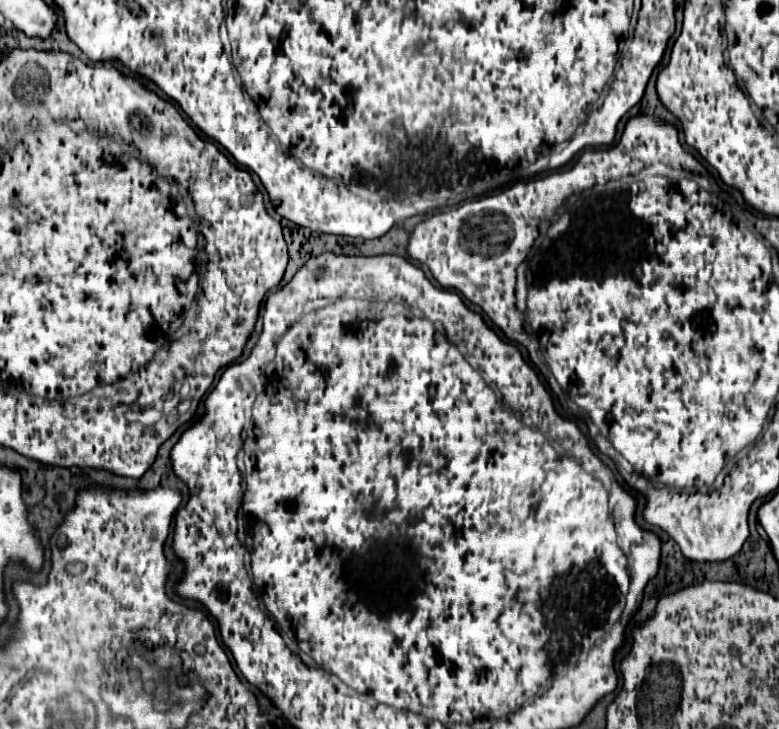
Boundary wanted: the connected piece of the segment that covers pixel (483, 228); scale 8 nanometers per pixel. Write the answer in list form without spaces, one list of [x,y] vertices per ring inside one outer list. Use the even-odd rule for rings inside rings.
[[[638,115],[626,123],[618,145],[608,147],[606,153],[599,153],[599,149],[586,149],[574,166],[566,171],[553,171],[543,179],[518,181],[500,192],[467,201],[458,209],[432,215],[410,235],[408,253],[426,263],[442,287],[456,289],[466,299],[480,305],[510,341],[536,349],[532,345],[538,343],[530,337],[524,315],[516,309],[516,269],[530,253],[538,236],[538,225],[542,221],[550,221],[556,209],[564,205],[570,195],[620,177],[636,175],[648,163],[664,163],[695,174],[702,172],[700,162],[678,143],[678,133],[672,125],[654,117]],[[530,209],[538,209],[538,213],[532,213]]]

